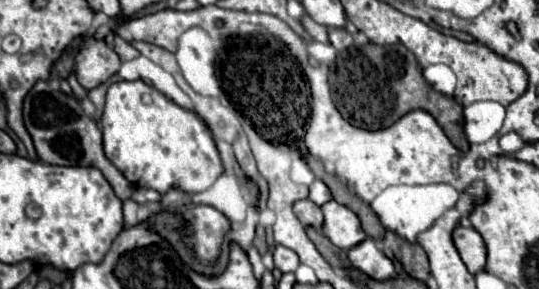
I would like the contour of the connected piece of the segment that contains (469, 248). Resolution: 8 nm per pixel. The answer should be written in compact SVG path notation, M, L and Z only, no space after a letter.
M457 225L453 229L453 243L463 259L463 263L467 265L469 273L479 273L485 269L485 245L483 245L483 239L481 235L473 229L473 227L467 227L467 225Z

